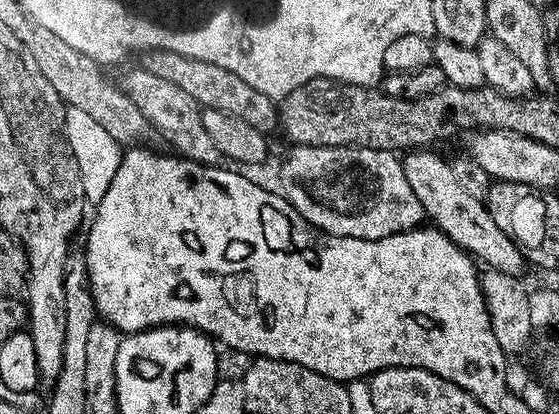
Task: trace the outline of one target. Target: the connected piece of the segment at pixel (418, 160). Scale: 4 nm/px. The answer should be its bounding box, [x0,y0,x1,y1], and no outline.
[402,149,526,278]

